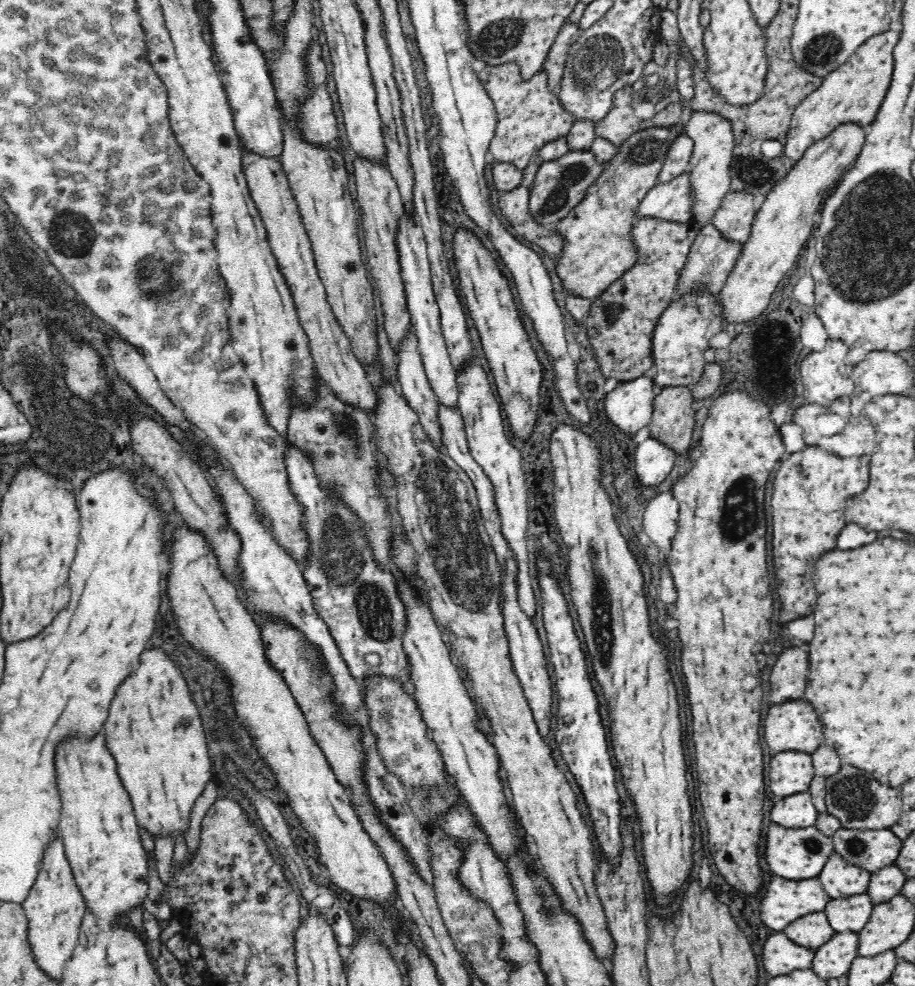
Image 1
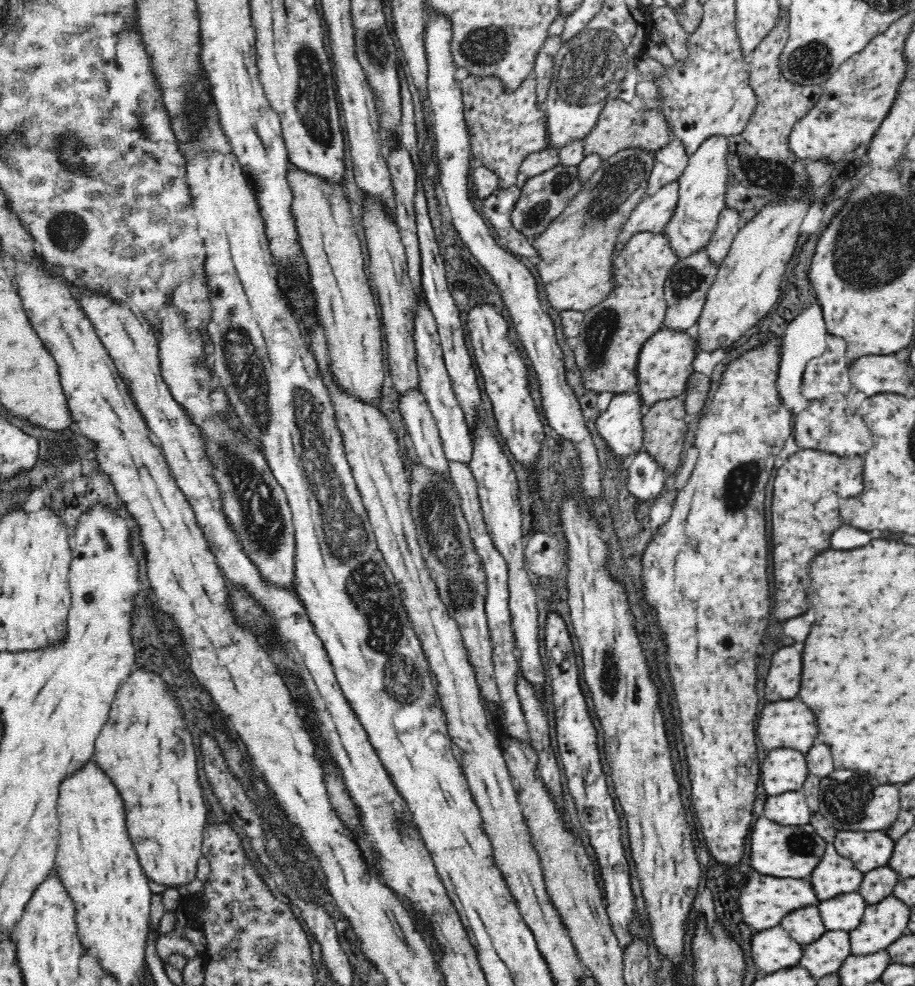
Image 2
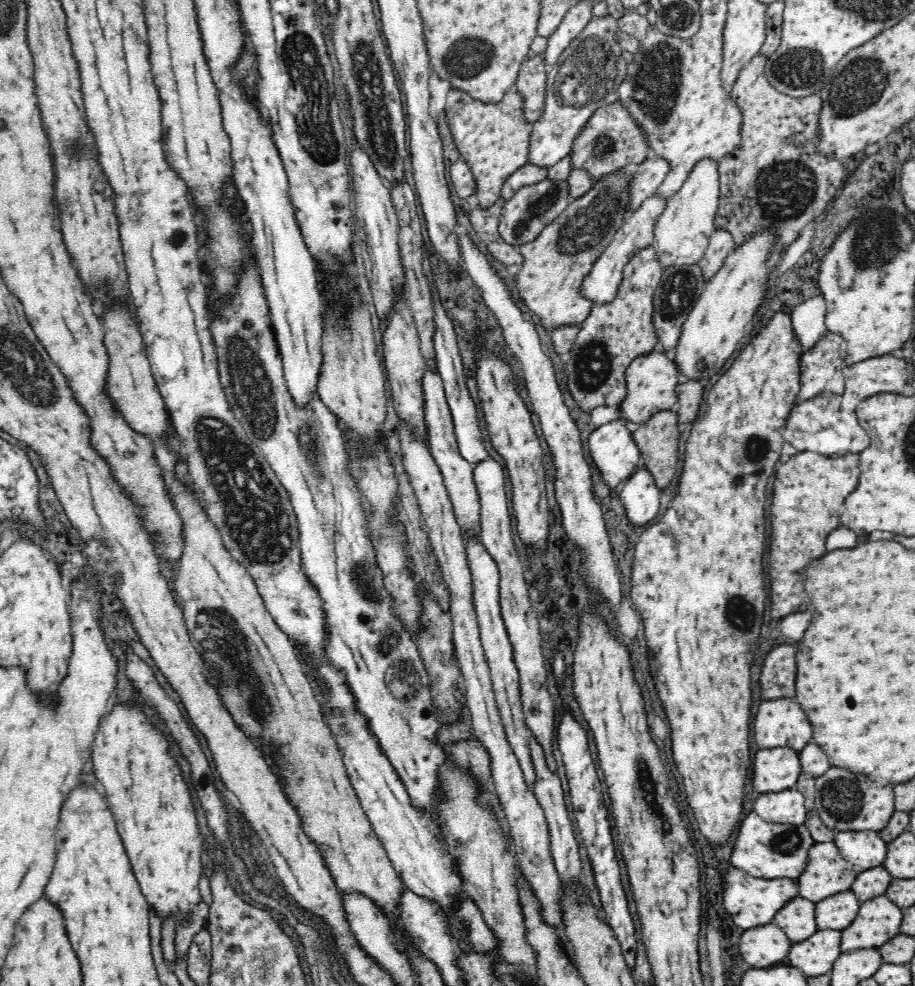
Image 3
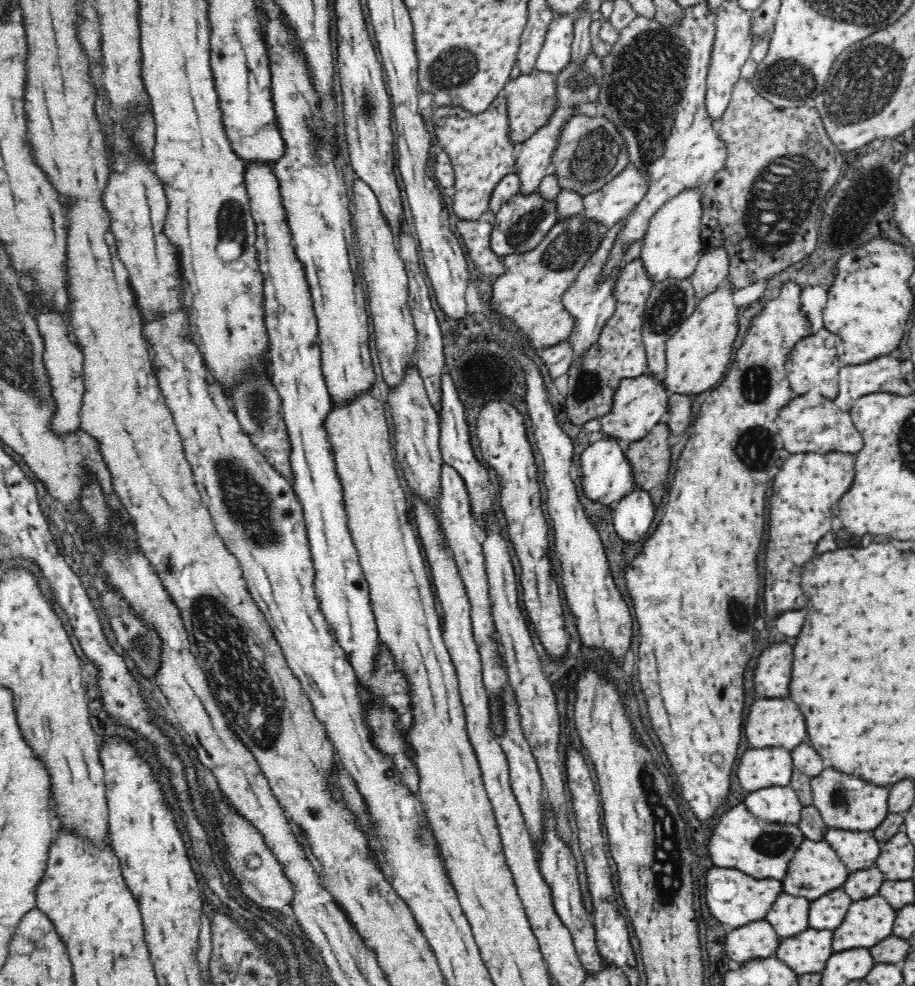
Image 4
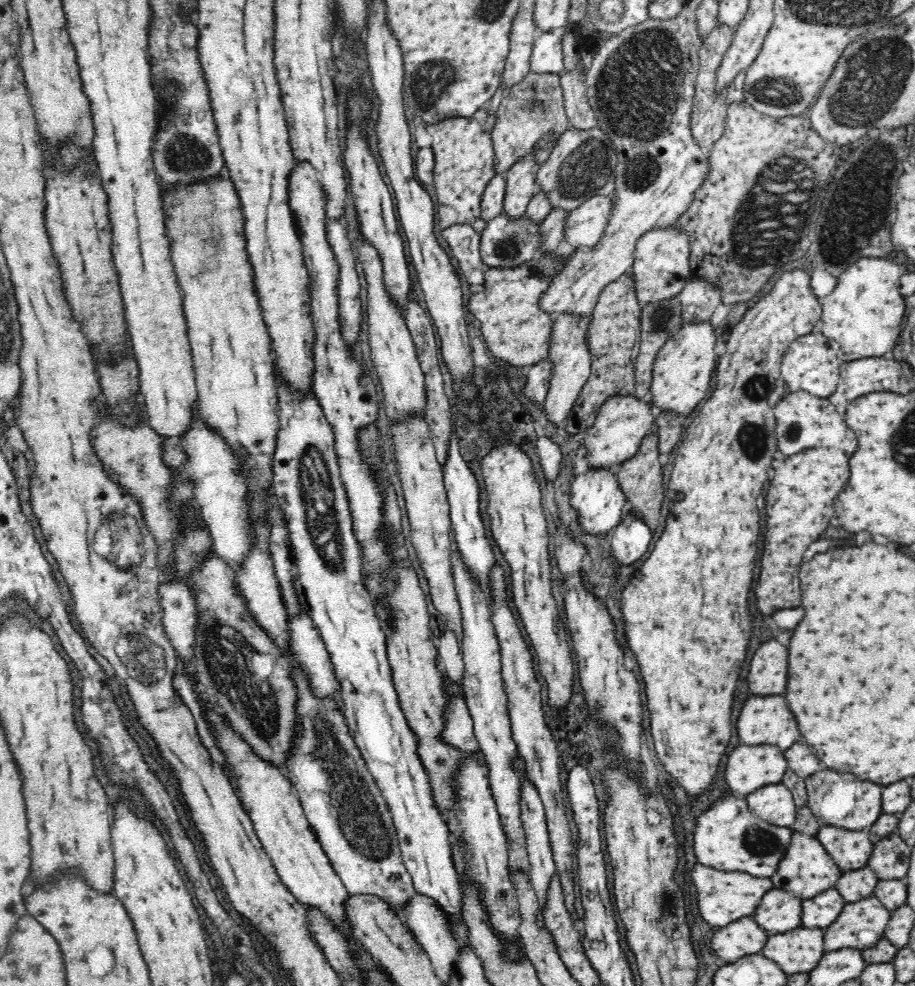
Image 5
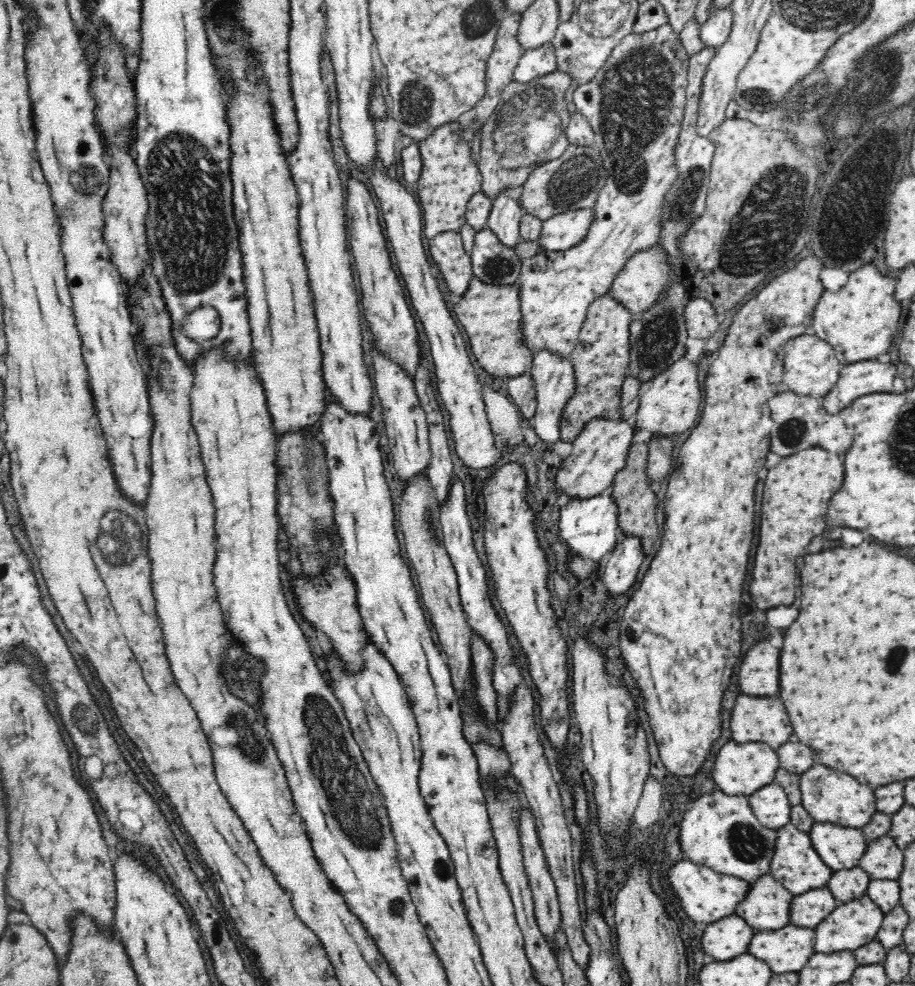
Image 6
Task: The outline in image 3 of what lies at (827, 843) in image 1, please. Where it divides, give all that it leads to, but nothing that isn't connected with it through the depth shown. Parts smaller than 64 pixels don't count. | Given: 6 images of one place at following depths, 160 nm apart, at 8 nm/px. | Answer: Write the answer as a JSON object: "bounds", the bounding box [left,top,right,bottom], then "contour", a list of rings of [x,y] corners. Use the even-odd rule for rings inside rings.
{"bounds":[730,810,815,879],"contour":[[[754,810],[745,814],[739,826],[739,834],[730,853],[730,864],[734,868],[746,871],[756,878],[765,879],[796,879],[802,874],[808,862],[808,850],[815,842],[806,826],[795,826],[792,823],[768,823]]]}

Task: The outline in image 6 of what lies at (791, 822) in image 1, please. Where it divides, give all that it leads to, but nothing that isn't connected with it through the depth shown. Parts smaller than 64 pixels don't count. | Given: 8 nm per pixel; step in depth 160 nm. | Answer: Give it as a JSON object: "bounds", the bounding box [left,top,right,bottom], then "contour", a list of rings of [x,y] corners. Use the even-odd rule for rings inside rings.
{"bounds":[749,782,790,831],"contour":[[[775,782],[766,784],[749,796],[749,805],[757,819],[774,831],[790,823],[790,801]]]}

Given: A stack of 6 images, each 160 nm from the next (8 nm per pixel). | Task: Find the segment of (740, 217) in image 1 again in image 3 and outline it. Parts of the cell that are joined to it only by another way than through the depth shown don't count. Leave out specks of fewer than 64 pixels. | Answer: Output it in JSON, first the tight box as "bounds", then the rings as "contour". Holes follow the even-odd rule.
{"bounds":[697,232,734,282],"contour":[[[714,232],[709,239],[709,244],[704,252],[702,260],[697,266],[704,277],[704,282],[708,282],[724,266],[725,258],[734,249],[733,237],[728,232]]]}

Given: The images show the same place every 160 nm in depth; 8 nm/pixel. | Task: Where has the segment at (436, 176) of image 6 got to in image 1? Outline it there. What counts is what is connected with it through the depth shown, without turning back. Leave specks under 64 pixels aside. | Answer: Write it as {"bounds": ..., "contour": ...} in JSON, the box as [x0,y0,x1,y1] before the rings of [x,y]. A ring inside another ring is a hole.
{"bounds":[476,63,575,172],"contour":[[[508,63],[486,65],[476,75],[494,103],[496,128],[494,136],[490,138],[487,154],[495,163],[510,163],[522,172],[545,144],[565,138],[575,123],[574,117],[570,117],[570,113],[560,105],[556,93],[549,89],[544,70],[524,80],[520,77],[518,65]]]}

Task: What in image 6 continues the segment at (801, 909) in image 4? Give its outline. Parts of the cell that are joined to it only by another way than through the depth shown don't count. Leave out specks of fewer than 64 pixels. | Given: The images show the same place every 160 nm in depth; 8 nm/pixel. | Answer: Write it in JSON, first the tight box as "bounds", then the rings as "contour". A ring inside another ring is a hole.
{"bounds":[734,873,792,932],"contour":[[[768,873],[758,876],[758,880],[750,881],[750,884],[750,892],[738,902],[734,914],[744,919],[756,932],[778,930],[790,923],[788,910],[792,894],[778,880]]]}

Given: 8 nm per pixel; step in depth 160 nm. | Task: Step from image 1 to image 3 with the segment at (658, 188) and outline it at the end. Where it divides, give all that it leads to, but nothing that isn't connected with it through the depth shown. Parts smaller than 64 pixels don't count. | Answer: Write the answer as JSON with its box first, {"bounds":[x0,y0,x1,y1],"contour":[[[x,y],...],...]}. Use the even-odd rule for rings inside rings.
{"bounds":[578,195,666,306],"contour":[[[652,195],[644,200],[640,207],[626,216],[625,222],[616,232],[614,239],[611,240],[610,244],[606,246],[598,257],[593,270],[590,270],[590,273],[582,280],[582,284],[578,288],[580,289],[580,297],[588,299],[592,303],[592,306],[610,304],[616,298],[624,277],[624,268],[628,265],[630,259],[639,250],[654,243],[654,225],[656,225],[658,218],[665,210],[666,204],[666,199]]]}

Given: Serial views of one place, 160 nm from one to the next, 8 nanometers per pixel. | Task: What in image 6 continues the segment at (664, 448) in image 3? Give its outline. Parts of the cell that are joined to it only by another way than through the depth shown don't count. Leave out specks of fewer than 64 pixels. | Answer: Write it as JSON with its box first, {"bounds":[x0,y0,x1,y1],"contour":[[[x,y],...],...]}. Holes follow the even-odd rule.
{"bounds":[612,442,660,556],"contour":[[[644,442],[632,443],[626,454],[626,464],[616,473],[612,484],[612,495],[616,503],[616,517],[620,536],[638,537],[642,555],[648,556],[654,546],[654,542],[660,538],[660,526],[656,518],[656,495],[650,489],[646,464],[648,458],[648,444]]]}

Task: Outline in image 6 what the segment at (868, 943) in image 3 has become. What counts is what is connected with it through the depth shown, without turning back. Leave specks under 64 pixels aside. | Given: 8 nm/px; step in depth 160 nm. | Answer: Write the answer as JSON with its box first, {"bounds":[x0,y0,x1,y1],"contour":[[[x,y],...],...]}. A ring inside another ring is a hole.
{"bounds":[813,895,884,954],"contour":[[[866,895],[854,900],[854,902],[846,902],[838,908],[834,908],[832,914],[822,918],[822,922],[814,928],[816,930],[814,932],[816,940],[813,942],[814,952],[832,954],[842,951],[855,951],[857,948],[876,939],[876,933],[882,924],[884,915],[878,905]]]}

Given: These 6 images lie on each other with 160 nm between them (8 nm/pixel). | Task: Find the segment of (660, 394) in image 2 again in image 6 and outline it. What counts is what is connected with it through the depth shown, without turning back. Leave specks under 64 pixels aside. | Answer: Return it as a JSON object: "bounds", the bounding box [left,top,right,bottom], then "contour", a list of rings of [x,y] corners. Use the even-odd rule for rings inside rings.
{"bounds":[554,417,634,501],"contour":[[[602,417],[592,419],[573,440],[571,454],[562,460],[557,468],[554,486],[558,496],[566,495],[571,501],[586,500],[602,494],[613,484],[616,473],[622,470],[622,467],[626,464],[626,454],[628,454],[630,445],[633,443],[634,435],[634,427],[630,427],[626,421],[622,421],[619,417],[618,419],[602,419]]]}

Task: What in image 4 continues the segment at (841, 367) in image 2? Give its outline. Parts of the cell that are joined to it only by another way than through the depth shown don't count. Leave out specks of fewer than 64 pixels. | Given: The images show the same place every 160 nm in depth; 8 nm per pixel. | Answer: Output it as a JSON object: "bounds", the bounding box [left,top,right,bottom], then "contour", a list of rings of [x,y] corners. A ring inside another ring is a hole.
{"bounds":[786,330,840,400],"contour":[[[819,330],[810,337],[804,338],[794,345],[790,354],[786,358],[786,378],[790,383],[791,392],[796,396],[804,394],[810,388],[817,388],[826,399],[834,400],[838,396],[838,370],[840,370],[840,360],[836,352],[836,342],[838,336],[830,334],[828,330]],[[822,382],[822,388],[818,386]]]}

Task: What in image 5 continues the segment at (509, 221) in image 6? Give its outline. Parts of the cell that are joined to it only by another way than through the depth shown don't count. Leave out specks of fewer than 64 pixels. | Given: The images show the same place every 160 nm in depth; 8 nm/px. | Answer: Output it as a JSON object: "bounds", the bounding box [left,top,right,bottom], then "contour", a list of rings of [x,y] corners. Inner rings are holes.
{"bounds":[502,160,537,222],"contour":[[[532,160],[520,161],[504,174],[502,216],[509,218],[511,222],[525,215],[530,199],[537,192],[534,166],[536,163]]]}

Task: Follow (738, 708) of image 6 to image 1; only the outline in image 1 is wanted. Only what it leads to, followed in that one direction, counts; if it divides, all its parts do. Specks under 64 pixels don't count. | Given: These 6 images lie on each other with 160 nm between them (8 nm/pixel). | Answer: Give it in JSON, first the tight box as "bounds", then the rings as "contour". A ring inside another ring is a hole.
{"bounds":[764,700,822,754],"contour":[[[802,700],[784,702],[768,710],[764,738],[772,752],[802,750],[812,754],[822,742],[822,724],[810,704]]]}

